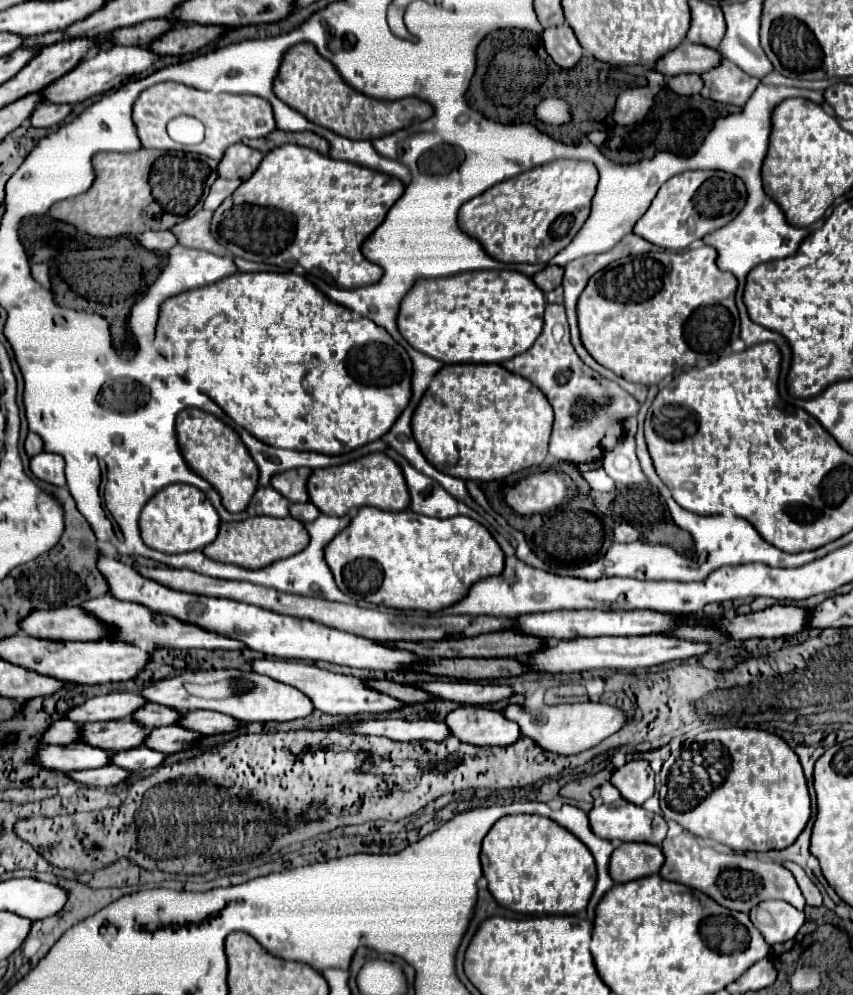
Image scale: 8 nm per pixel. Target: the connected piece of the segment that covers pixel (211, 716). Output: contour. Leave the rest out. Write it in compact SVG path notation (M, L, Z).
M184 711L182 721L178 721L178 727L202 733L202 735L218 735L234 731L240 723L230 717L216 711Z

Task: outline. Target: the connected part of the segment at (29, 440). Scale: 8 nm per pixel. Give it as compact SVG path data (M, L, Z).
M28 433L28 437L26 437L26 445L24 445L24 449L26 449L26 453L28 453L28 457L34 457L34 455L38 455L38 453L42 453L42 439L36 435L36 433Z

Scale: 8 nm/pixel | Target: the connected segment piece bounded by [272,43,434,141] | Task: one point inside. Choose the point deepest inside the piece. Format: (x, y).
(308, 83)

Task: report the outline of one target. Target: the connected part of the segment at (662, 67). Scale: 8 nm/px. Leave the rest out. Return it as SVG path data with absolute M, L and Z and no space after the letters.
M680 43L676 49L668 51L654 63L654 71L670 77L678 73L702 73L716 67L722 61L716 49L708 49L694 43Z

